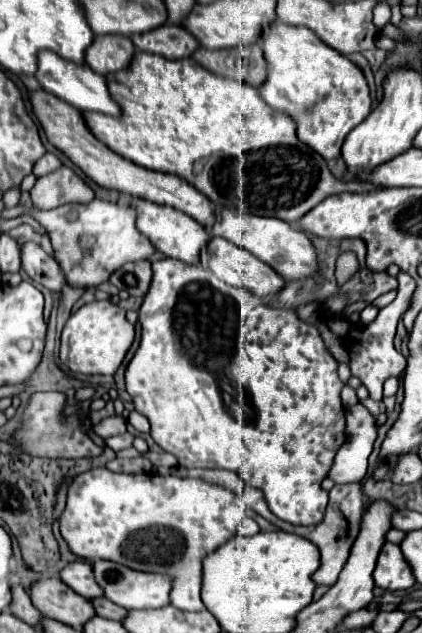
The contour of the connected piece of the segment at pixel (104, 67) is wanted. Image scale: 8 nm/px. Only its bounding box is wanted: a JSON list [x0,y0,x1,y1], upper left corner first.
[85,35,135,75]

